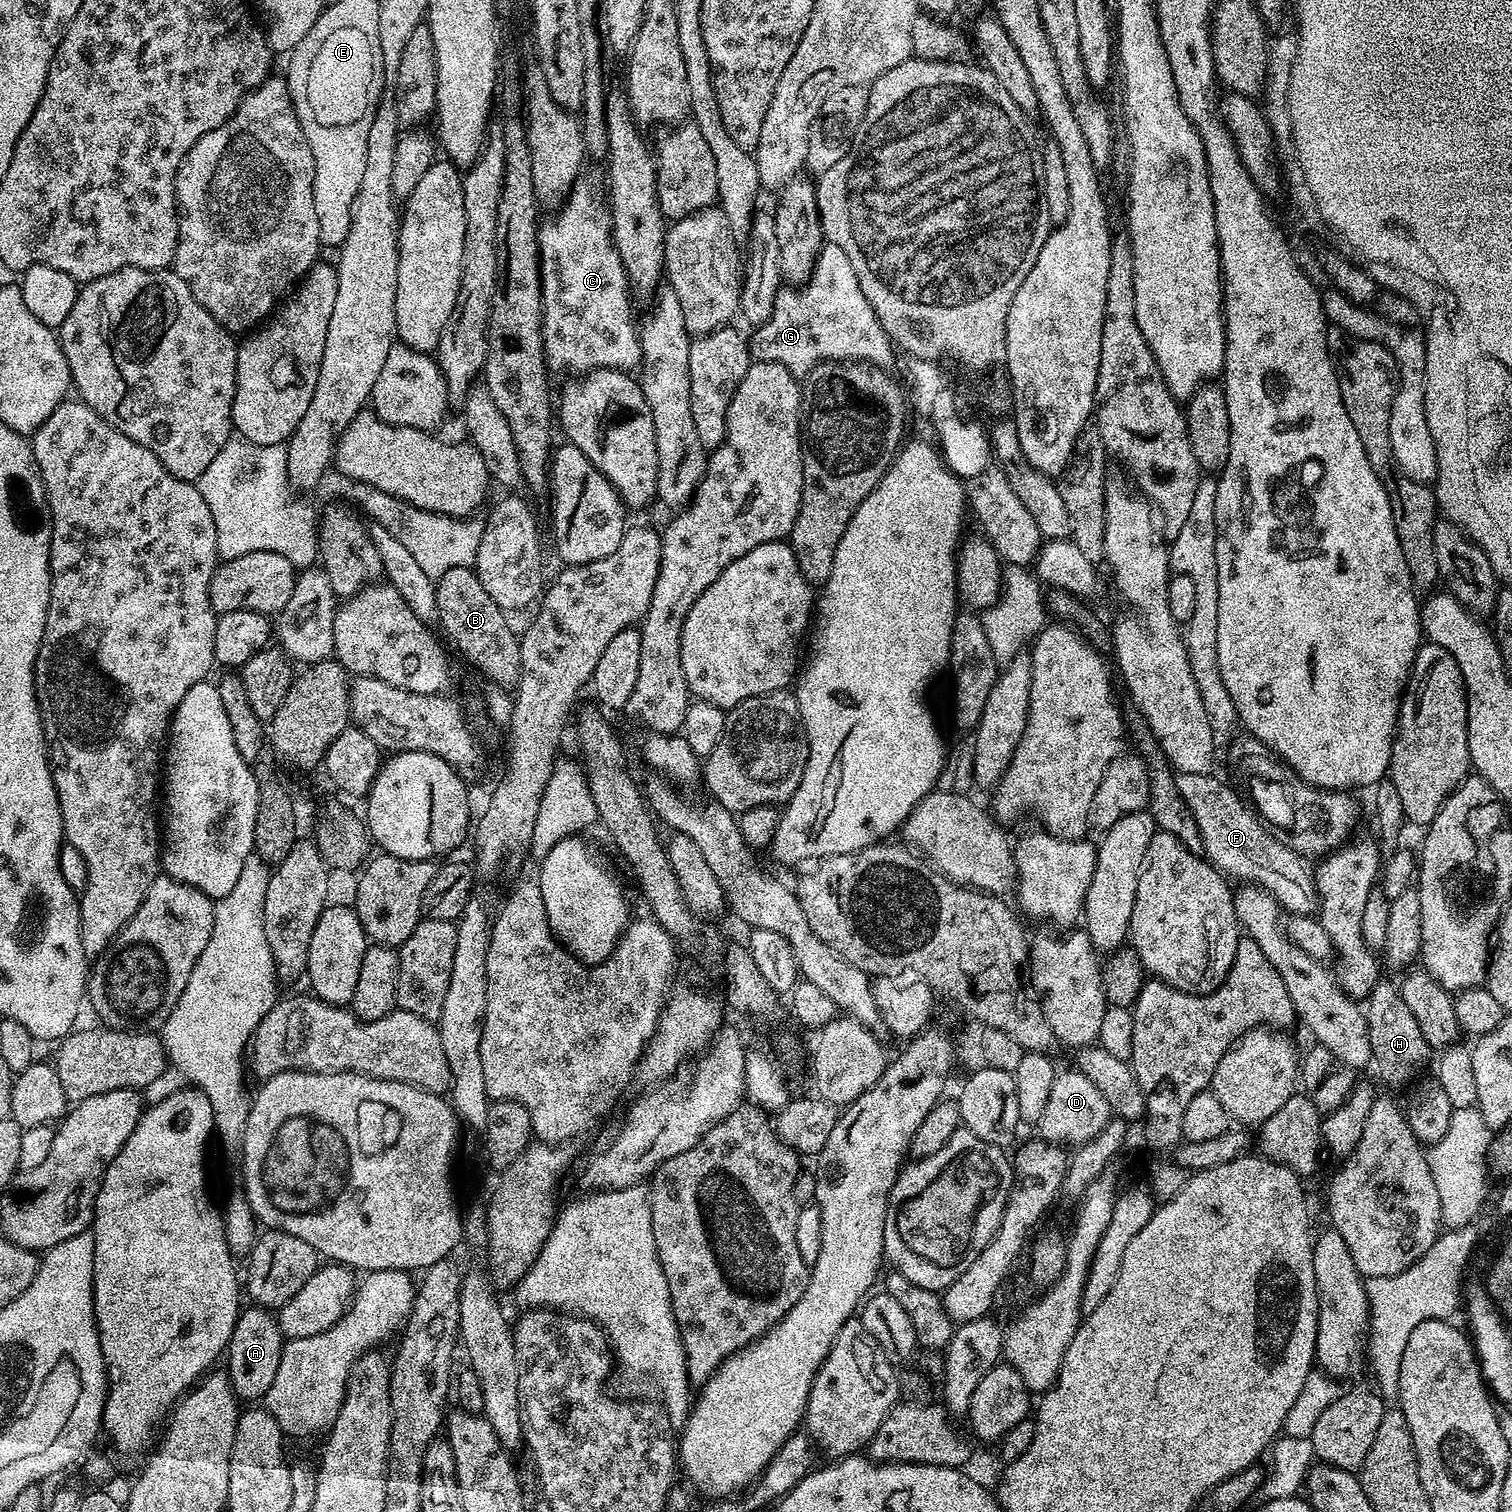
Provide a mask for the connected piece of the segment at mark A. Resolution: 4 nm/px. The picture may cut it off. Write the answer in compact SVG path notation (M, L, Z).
M248 1306L241 1311L226 1349L228 1380L232 1383L237 1398L241 1401L260 1402L267 1397L274 1382L274 1374L278 1374L280 1352L284 1349L285 1343L284 1335L276 1325L275 1315L269 1309Z

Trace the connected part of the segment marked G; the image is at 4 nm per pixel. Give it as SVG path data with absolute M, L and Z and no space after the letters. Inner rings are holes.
M831 242L821 247L811 281L799 290L792 286L781 287L779 294L774 298L774 310L770 318L753 332L756 333L750 336L751 355L756 360L769 360L786 366L786 370L790 370L797 378L807 377L811 368L830 360L867 362L870 365L884 366L891 358L894 348L893 341L889 340L884 327L878 322L866 294L862 294L862 286L858 286L858 274L854 274L854 266L850 266L846 250Z

